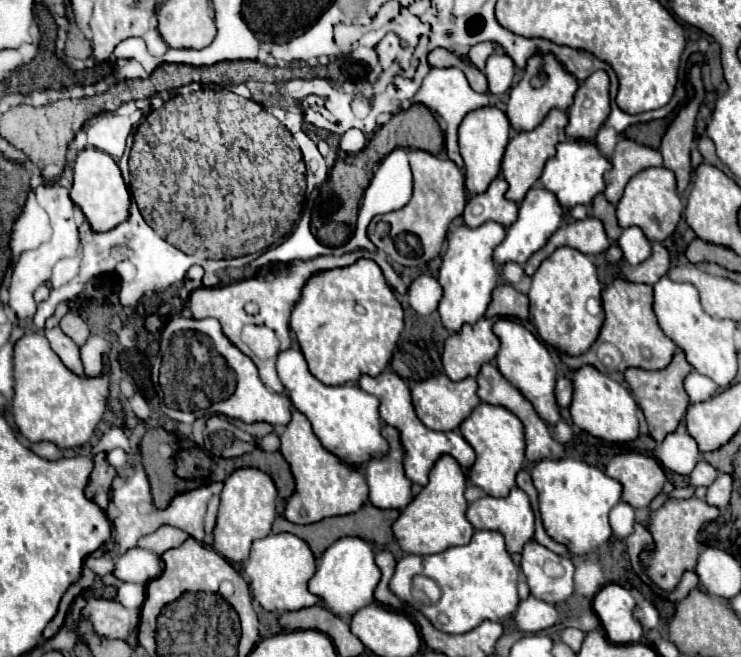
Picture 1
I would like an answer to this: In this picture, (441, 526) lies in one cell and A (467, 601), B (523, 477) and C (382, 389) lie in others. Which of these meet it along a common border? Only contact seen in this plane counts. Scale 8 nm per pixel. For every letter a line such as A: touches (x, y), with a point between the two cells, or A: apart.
A: touches (442, 550)
B: apart
C: touches (437, 459)

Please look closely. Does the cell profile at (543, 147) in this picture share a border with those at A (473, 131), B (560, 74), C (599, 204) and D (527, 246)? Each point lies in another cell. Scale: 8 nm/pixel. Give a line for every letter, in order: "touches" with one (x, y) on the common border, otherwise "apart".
A: touches (504, 152)
B: touches (542, 120)
C: apart
D: touches (527, 192)

